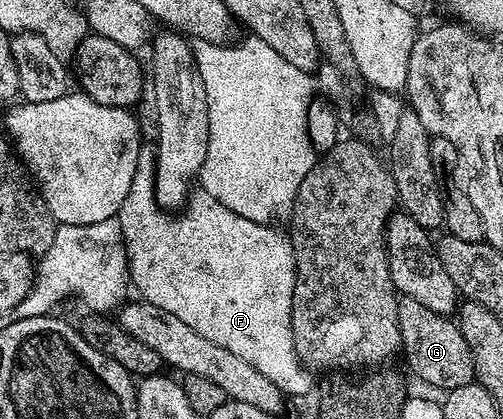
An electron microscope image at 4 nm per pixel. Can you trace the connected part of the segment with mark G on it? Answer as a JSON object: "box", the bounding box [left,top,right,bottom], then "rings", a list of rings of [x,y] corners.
{"box":[397,296,474,392],"rings":[[[401,296],[397,299],[397,323],[401,333],[401,350],[409,366],[429,386],[440,392],[463,388],[463,384],[474,381],[473,353],[463,340],[460,325],[452,317],[431,312],[423,308],[419,300]]]}

